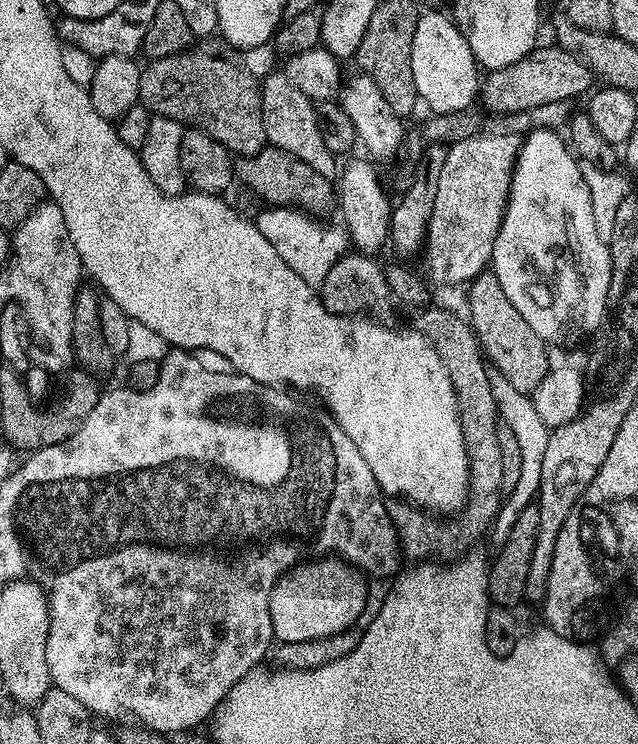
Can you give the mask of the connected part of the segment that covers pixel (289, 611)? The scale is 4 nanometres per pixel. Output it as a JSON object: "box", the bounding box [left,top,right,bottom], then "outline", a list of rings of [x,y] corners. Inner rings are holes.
{"box":[270,558,368,643],"outline":[[[312,558],[301,562],[277,580],[270,594],[270,622],[279,643],[310,642],[347,632],[368,604],[368,584],[363,572],[339,558]]]}

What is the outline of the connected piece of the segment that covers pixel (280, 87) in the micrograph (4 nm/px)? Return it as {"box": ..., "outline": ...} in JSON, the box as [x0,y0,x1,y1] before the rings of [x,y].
{"box":[260,70,338,181],"outline":[[[276,70],[268,77],[263,77],[260,85],[260,97],[262,98],[262,126],[266,126],[266,138],[271,147],[278,150],[286,150],[286,154],[294,154],[298,162],[306,162],[322,178],[335,181],[338,176],[338,164],[336,168],[337,153],[326,150],[326,142],[322,142],[322,130],[318,130],[318,118],[316,117],[316,104],[302,90],[294,87],[294,82],[286,78],[283,70]]]}

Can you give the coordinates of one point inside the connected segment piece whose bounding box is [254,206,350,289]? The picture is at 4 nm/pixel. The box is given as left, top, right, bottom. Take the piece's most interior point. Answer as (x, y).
(309, 248)

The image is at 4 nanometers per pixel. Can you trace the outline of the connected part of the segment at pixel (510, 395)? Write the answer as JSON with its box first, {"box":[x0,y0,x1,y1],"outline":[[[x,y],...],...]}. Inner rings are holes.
{"box":[488,370,550,546],"outline":[[[495,370],[489,371],[488,377],[499,419],[506,426],[510,426],[510,431],[514,434],[514,444],[522,458],[522,470],[518,474],[518,482],[514,482],[514,486],[507,489],[506,499],[501,503],[500,513],[496,515],[496,520],[490,529],[493,545],[499,546],[506,542],[506,538],[510,538],[510,530],[514,530],[514,522],[518,522],[518,514],[522,514],[522,510],[526,510],[526,506],[533,503],[539,493],[542,482],[542,454],[546,454],[546,442],[550,430],[544,425],[542,418],[538,418],[538,410],[534,410],[529,393],[514,390],[514,386],[510,386],[510,382],[506,382],[506,378],[502,378],[502,374]]]}

